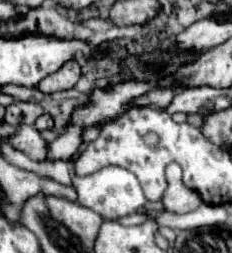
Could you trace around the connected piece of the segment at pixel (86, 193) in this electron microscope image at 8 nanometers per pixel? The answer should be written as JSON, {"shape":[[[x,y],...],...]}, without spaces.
{"shape":[[[105,166],[105,168],[97,170],[89,176],[83,176],[83,178],[75,176],[73,186],[79,194],[79,204],[85,206],[85,208],[95,210],[97,214],[101,214],[107,220],[115,220],[115,218],[139,212],[147,202],[135,174],[131,174],[129,170],[125,170],[121,166]]]}

